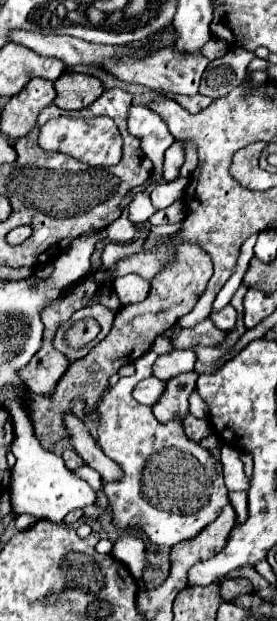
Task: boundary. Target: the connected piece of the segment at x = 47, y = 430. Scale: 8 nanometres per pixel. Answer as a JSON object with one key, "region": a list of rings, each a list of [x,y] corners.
{"region":[[[190,242],[176,244],[174,260],[166,262],[162,266],[162,270],[150,280],[150,284],[152,284],[150,296],[140,304],[124,306],[116,314],[110,334],[84,360],[78,360],[76,364],[72,364],[72,368],[66,370],[66,374],[60,378],[60,384],[56,386],[56,392],[50,398],[36,396],[36,394],[28,392],[28,396],[32,396],[32,420],[36,424],[36,436],[44,448],[50,450],[50,446],[54,446],[58,440],[66,438],[62,414],[68,412],[70,400],[86,394],[86,408],[88,408],[88,412],[92,412],[94,406],[98,404],[102,392],[108,388],[108,378],[114,376],[124,364],[130,364],[136,358],[140,358],[144,352],[148,352],[158,334],[166,332],[184,314],[188,314],[194,308],[196,300],[202,296],[212,274],[211,258],[198,244],[190,244]]]}

